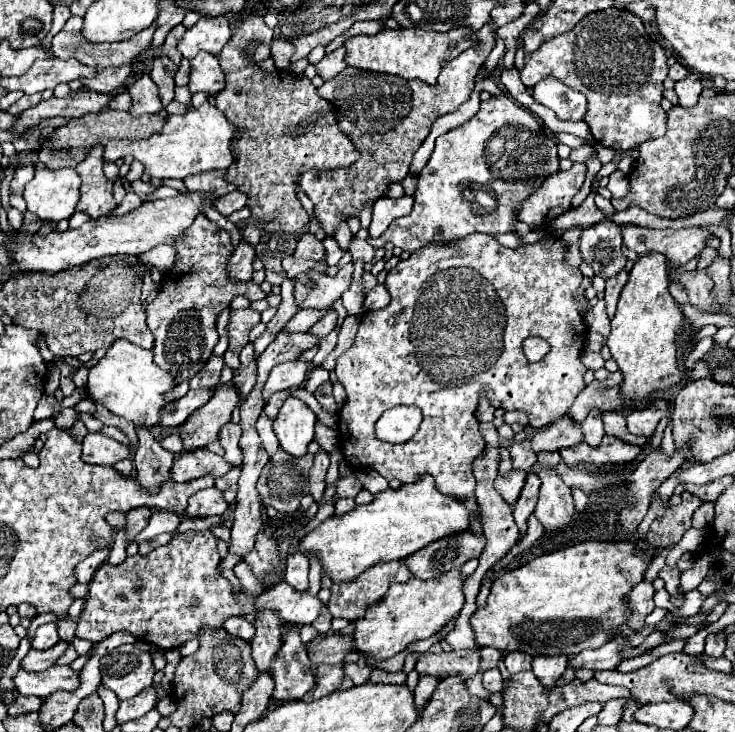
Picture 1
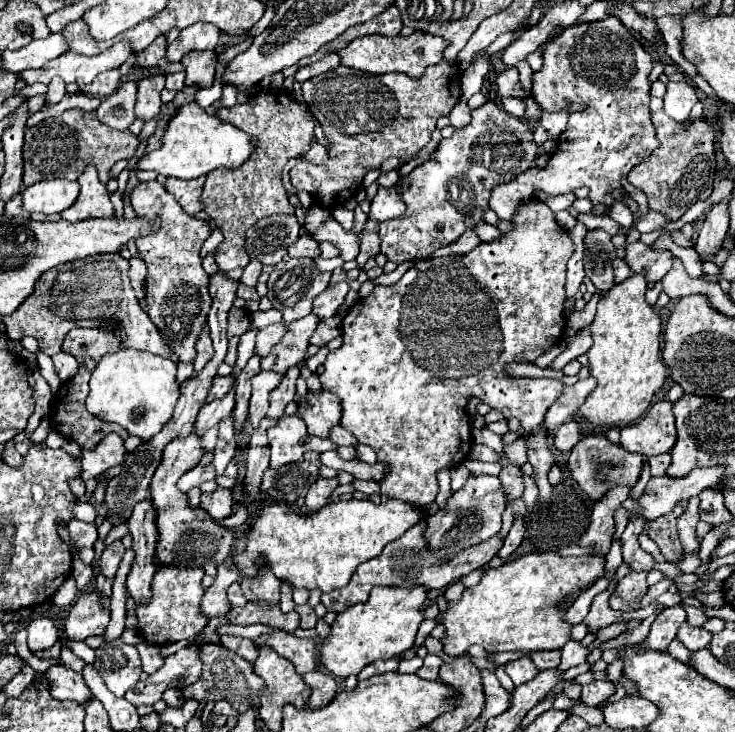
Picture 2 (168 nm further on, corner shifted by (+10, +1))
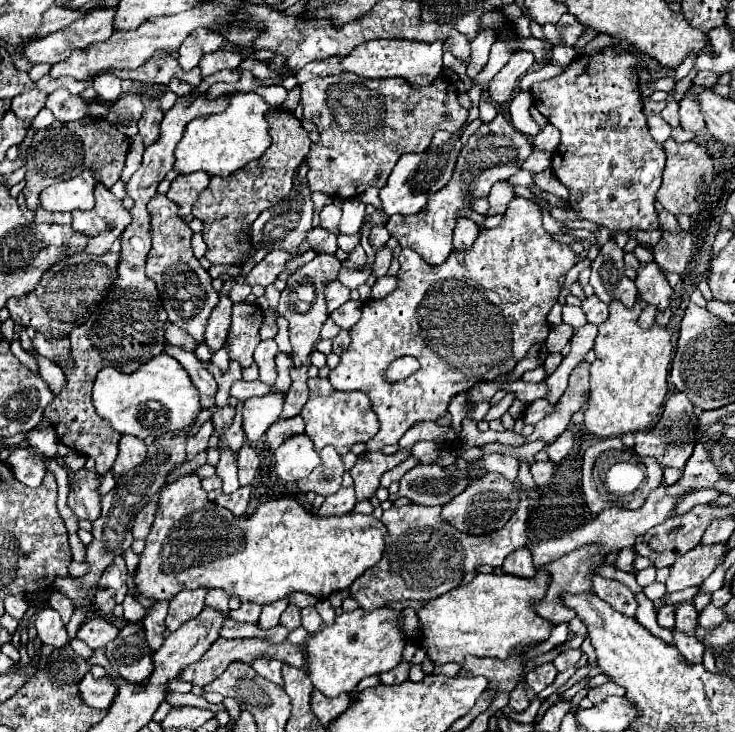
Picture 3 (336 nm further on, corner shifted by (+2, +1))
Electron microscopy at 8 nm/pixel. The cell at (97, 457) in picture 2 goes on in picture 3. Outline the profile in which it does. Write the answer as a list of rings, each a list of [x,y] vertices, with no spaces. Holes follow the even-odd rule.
[[[122,436],[120,440],[120,452],[118,458],[112,466],[112,470],[116,474],[128,474],[130,470],[134,470],[138,464],[142,464],[146,460],[146,444],[140,438],[134,436]]]

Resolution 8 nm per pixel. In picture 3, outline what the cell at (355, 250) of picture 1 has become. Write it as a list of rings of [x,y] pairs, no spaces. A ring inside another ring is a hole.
[[[328,204],[322,208],[320,212],[320,226],[330,230],[330,232],[338,232],[338,222],[340,222],[340,216],[342,216],[342,210],[336,208],[334,204]]]

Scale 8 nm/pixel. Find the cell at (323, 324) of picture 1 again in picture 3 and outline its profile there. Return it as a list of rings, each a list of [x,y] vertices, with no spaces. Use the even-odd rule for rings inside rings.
[[[334,280],[334,282],[328,282],[328,286],[326,286],[326,290],[324,290],[324,296],[326,296],[328,312],[334,312],[334,310],[338,310],[344,302],[350,300],[350,290],[348,290],[344,284],[340,284],[338,280]]]

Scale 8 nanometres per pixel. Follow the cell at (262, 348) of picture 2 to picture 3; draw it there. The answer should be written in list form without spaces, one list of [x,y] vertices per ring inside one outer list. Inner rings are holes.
[[[262,340],[256,350],[254,350],[254,362],[258,364],[258,370],[260,370],[260,382],[268,384],[268,386],[274,386],[276,384],[276,364],[274,364],[274,358],[278,354],[278,346],[274,340]]]

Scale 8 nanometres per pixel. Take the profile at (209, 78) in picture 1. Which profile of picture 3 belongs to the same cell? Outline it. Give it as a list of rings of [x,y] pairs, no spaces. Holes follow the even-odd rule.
[[[216,50],[212,54],[206,54],[202,56],[200,60],[200,70],[202,70],[202,76],[210,76],[214,72],[220,72],[224,68],[238,68],[240,62],[242,62],[242,54],[240,52],[232,52],[232,50]]]

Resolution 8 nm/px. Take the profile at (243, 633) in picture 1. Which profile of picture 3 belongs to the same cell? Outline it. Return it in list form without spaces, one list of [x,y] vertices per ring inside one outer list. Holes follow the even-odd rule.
[[[260,658],[260,660],[254,662],[252,668],[254,668],[260,676],[268,678],[270,682],[274,682],[274,684],[278,684],[278,686],[284,686],[284,682],[282,682],[282,672],[280,672],[280,670],[282,670],[282,662]]]

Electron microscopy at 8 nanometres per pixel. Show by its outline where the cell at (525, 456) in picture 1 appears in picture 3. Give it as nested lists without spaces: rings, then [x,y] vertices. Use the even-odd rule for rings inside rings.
[[[522,490],[520,506],[514,516],[506,522],[504,528],[482,536],[472,536],[456,530],[454,526],[446,524],[440,516],[442,508],[438,506],[420,506],[420,504],[406,504],[406,506],[392,506],[380,518],[384,526],[388,526],[386,534],[386,550],[378,566],[374,570],[366,570],[352,586],[350,596],[358,600],[360,608],[376,610],[392,600],[432,600],[442,596],[446,590],[452,590],[460,584],[464,574],[474,572],[476,566],[488,564],[492,568],[502,566],[508,554],[518,550],[518,546],[526,544],[526,506],[528,498]]]

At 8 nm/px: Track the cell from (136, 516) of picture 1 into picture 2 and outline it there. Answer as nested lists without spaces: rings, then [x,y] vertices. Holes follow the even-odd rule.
[[[114,540],[112,544],[108,544],[100,556],[100,570],[108,576],[108,578],[114,578],[116,570],[118,570],[118,564],[124,556],[126,548],[122,544],[122,540]]]

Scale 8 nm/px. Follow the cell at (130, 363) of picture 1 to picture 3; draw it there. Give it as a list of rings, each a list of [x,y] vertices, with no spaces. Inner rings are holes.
[[[166,352],[152,358],[146,366],[140,366],[140,370],[136,370],[134,374],[124,374],[114,366],[106,366],[96,376],[92,400],[96,412],[106,418],[116,432],[132,434],[142,440],[146,436],[160,438],[170,430],[178,434],[184,428],[190,428],[202,410],[198,402],[198,390],[192,384],[190,376]]]

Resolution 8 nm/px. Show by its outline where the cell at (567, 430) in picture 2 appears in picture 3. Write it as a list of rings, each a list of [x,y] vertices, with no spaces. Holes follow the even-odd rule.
[[[568,428],[568,430],[564,430],[550,446],[546,446],[544,452],[548,454],[548,458],[550,458],[552,464],[558,464],[558,462],[570,452],[572,444],[574,444],[574,434],[572,434],[572,430]]]

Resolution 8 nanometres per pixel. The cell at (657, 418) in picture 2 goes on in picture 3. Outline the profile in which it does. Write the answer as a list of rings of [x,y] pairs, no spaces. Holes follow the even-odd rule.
[[[676,392],[670,394],[666,404],[664,404],[664,412],[662,418],[658,420],[658,424],[648,430],[648,432],[638,432],[634,434],[636,438],[636,454],[638,456],[652,456],[656,458],[662,466],[670,466],[670,468],[678,468],[682,470],[694,450],[694,442],[696,442],[696,426],[698,426],[698,416],[694,412],[694,404],[686,398],[686,394]]]

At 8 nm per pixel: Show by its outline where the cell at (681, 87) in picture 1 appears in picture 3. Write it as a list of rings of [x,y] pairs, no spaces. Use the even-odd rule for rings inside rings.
[[[684,96],[680,100],[680,128],[688,132],[700,132],[704,130],[704,118],[700,112],[698,102],[692,96]]]

